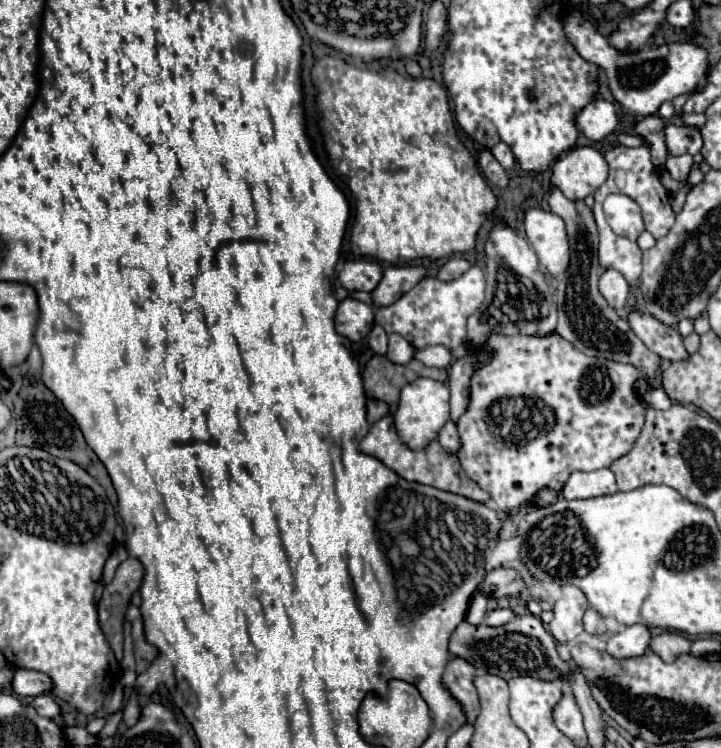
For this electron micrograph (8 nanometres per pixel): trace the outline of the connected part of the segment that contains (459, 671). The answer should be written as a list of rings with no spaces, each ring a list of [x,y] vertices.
[[[449,660],[441,684],[443,688],[461,704],[467,724],[473,724],[479,712],[479,700],[477,690],[473,688],[473,676],[475,668],[471,664],[465,664],[465,660]]]

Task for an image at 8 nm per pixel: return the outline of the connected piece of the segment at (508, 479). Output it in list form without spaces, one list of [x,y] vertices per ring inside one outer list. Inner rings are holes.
[[[493,334],[479,352],[491,356],[473,372],[469,408],[457,422],[461,436],[459,462],[465,474],[481,490],[489,492],[495,506],[503,510],[519,508],[529,504],[541,488],[561,492],[573,472],[609,468],[633,448],[633,442],[641,434],[645,424],[645,404],[635,392],[635,382],[641,378],[635,366],[601,356],[587,356],[559,334]]]

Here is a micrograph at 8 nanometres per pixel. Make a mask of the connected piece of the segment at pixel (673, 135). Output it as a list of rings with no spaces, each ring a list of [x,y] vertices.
[[[667,124],[665,126],[665,144],[671,156],[691,154],[695,156],[703,148],[703,138],[699,128],[687,124]]]

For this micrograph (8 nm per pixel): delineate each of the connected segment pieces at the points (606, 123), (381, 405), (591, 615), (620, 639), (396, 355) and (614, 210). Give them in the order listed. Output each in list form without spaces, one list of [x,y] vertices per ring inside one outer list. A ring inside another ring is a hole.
[[[591,100],[577,116],[577,128],[591,140],[599,142],[617,128],[615,106],[609,100]]]
[[[367,400],[367,420],[369,420],[369,424],[377,422],[385,414],[387,414],[387,404],[385,402],[381,402],[381,400]]]
[[[589,608],[583,616],[583,628],[587,634],[605,634],[605,620],[601,616],[597,616],[597,612],[593,612],[593,608]]]
[[[633,624],[609,638],[607,652],[613,658],[641,656],[649,650],[649,640],[651,640],[651,628],[647,624]]]
[[[391,334],[389,336],[389,350],[385,356],[395,364],[407,364],[413,358],[413,348],[401,334]]]
[[[609,194],[607,200],[603,202],[603,210],[609,226],[619,236],[637,240],[639,234],[645,230],[639,206],[623,194]]]

